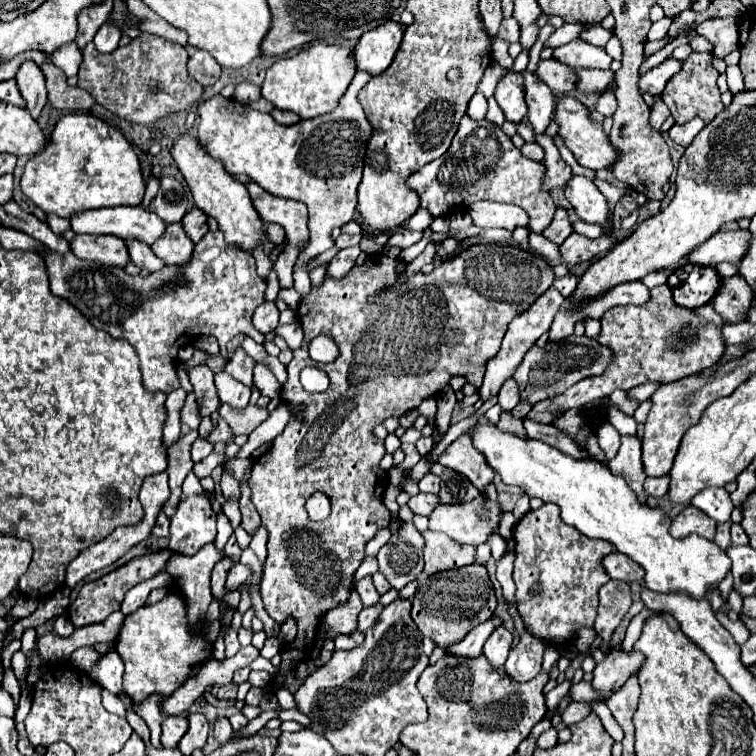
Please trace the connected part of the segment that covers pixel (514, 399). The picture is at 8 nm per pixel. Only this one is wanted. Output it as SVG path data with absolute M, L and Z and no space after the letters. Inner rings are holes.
M508 378L504 382L504 386L498 392L498 404L502 406L502 410L512 410L516 404L520 402L520 394L518 394L518 384Z

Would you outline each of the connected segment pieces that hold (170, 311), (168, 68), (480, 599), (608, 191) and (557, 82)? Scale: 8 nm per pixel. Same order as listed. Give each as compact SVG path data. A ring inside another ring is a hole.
M218 230L218 232L208 232L200 242L194 244L194 252L192 252L192 260L188 260L188 264L184 266L166 266L164 270L160 272L154 272L154 274L148 274L148 276L130 276L124 272L124 268L120 266L104 266L104 264L96 264L96 262L88 262L88 260L80 260L76 258L72 252L66 252L66 254L56 254L56 252L40 252L38 254L44 258L44 264L46 264L46 272L48 272L48 280L50 280L50 290L54 296L58 298L64 298L68 300L72 306L76 306L84 316L86 320L98 328L98 330L104 330L108 332L110 336L114 338L122 338L122 340L128 340L138 358L140 358L140 372L142 372L142 378L144 378L144 386L152 392L172 392L176 388L180 388L180 382L178 382L178 374L176 374L176 354L178 354L178 348L184 346L184 342L192 342L194 338L198 336L204 336L204 334L210 334L210 336L216 336L218 338L218 344L220 348L226 348L226 342L232 340L234 336L238 334L244 334L244 336L250 336L254 342L258 344L264 344L264 334L260 334L254 326L252 326L252 314L254 310L264 302L264 290L266 290L266 282L256 274L256 264L254 264L254 256L252 254L244 254L242 248L232 248L226 240L224 240L224 234Z
M140 34L128 46L116 48L110 54L96 52L94 42L90 42L84 46L82 54L84 60L78 70L78 86L122 120L152 124L158 118L180 112L202 98L202 86L190 78L186 70L188 54L184 46L168 42L166 38Z
M470 564L432 576L420 574L412 600L412 620L422 636L432 638L438 646L450 646L460 642L474 626L488 620L494 614L494 608L496 596L486 568L480 564Z
M594 178L594 184L596 184L596 188L606 196L610 210L612 210L612 208L616 206L616 202L624 196L624 190L620 190L620 188L616 188L616 186L612 186L612 184L600 180L600 178Z
M540 60L538 72L540 80L552 88L554 94L570 94L576 90L576 76L572 76L572 68L558 64L556 60Z

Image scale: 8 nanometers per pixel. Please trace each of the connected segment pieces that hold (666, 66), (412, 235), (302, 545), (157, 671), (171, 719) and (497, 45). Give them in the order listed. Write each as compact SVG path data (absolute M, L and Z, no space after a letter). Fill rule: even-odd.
M672 58L664 60L660 66L652 68L648 74L644 74L644 76L640 78L640 84L638 84L640 94L646 94L646 92L648 92L648 94L652 94L652 96L658 96L658 94L664 90L666 82L668 82L680 68L682 68L682 62L680 62L680 60L672 60Z
M400 228L400 230L392 232L388 244L390 246L398 246L398 248L408 248L408 246L416 244L420 238L422 238L422 232L414 232L414 230L408 230L408 228Z
M480 242L468 246L460 254L448 256L430 274L416 272L412 280L404 280L404 268L406 264L388 258L384 252L372 254L362 266L354 266L340 280L326 276L320 286L312 286L310 294L302 296L298 306L312 310L300 316L304 342L298 350L292 350L294 358L286 366L288 382L280 390L280 398L288 404L304 402L306 410L288 422L284 432L272 440L272 448L264 456L254 460L248 482L252 490L250 500L262 516L262 526L268 530L268 556L260 582L264 608L278 624L284 624L286 618L292 616L298 626L298 634L294 642L286 646L286 652L306 648L308 644L310 656L320 618L328 610L348 602L350 592L354 590L354 572L364 558L368 540L390 522L390 510L382 504L388 474L380 470L380 460L384 458L386 448L384 442L372 434L372 428L390 416L402 416L404 412L418 408L424 398L436 396L444 386L448 386L452 376L464 376L470 384L480 388L484 368L500 350L500 342L510 320L524 312L554 282L554 270L542 256L510 244ZM374 294L376 300L368 302ZM318 334L328 334L336 340L340 348L338 360L318 364L308 356L308 344ZM304 366L314 366L328 374L330 386L326 392L310 394L302 388L298 374ZM314 492L324 492L332 506L330 516L320 522L312 522L304 508L306 500ZM288 548L306 550L306 578L302 578L294 568Z
M178 590L158 604L146 604L124 618L116 638L116 652L124 662L124 692L132 702L142 702L150 694L168 698L190 676L192 666L202 664L212 651L211 643L200 632L192 634L186 622L186 604Z
M168 716L162 722L162 736L160 742L164 748L176 748L180 738L188 730L188 718L186 716Z
M494 36L494 42L492 42L492 56L494 56L494 60L496 60L500 66L510 68L510 66L514 64L514 60L512 60L510 54L508 54L508 42L502 40L502 38L498 38L498 36Z

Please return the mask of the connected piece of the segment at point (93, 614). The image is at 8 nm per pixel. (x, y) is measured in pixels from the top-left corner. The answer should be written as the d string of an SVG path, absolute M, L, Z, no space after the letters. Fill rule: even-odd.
M162 550L162 552L152 552L152 554L146 554L146 556L134 558L132 562L128 562L122 568L118 568L118 570L102 576L100 580L84 584L82 590L80 590L80 594L78 594L78 598L68 606L68 618L74 624L74 628L82 628L82 626L88 626L88 624L104 622L112 612L120 610L120 604L122 604L126 592L132 586L136 586L136 584L140 584L140 582L156 576L158 572L162 572L166 560L170 558L170 554L172 554L170 550Z

